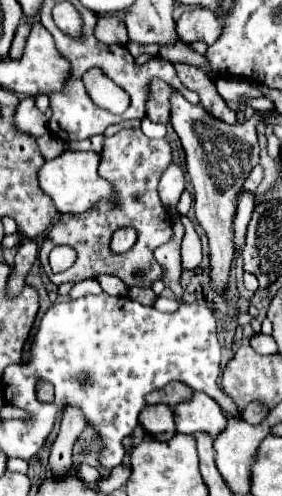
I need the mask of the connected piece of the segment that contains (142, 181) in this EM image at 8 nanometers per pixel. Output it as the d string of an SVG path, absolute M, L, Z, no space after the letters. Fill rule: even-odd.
M131 128L129 132L121 130L115 136L105 138L105 144L101 150L99 174L103 178L107 178L115 186L115 190L119 190L119 204L111 204L111 206L99 204L77 216L73 216L73 214L59 216L59 220L45 234L41 248L39 248L41 266L45 268L45 272L53 284L59 286L63 282L95 278L97 274L105 272L105 274L119 276L129 288L131 286L151 288L151 284L161 278L163 270L157 264L153 250L171 238L171 214L159 202L159 196L157 196L157 182L159 182L161 170L163 170L163 166L167 166L167 162L171 162L169 142L163 138L161 140L147 138L141 132L141 128ZM121 226L133 226L137 230L139 238L131 250L127 250L123 254L115 254L109 250L109 238ZM61 244L71 246L77 252L77 260L65 272L53 274L49 268L49 252ZM135 270L141 270L145 274L143 280L137 280L133 276Z

